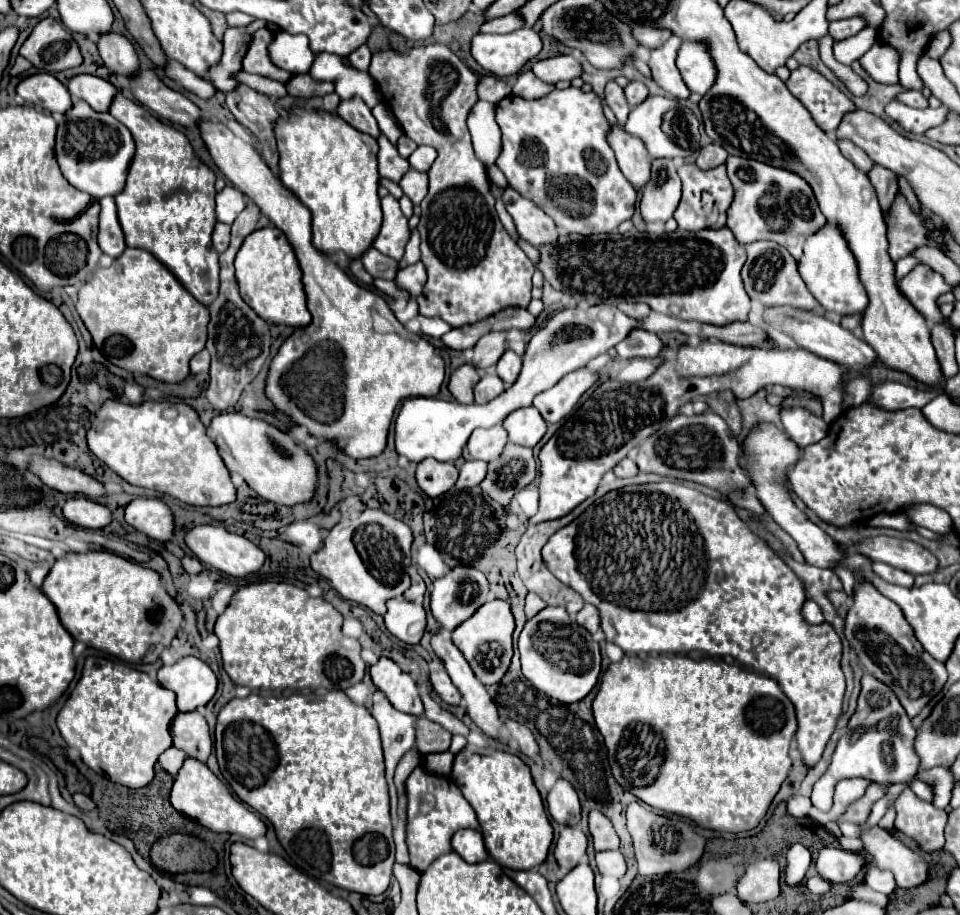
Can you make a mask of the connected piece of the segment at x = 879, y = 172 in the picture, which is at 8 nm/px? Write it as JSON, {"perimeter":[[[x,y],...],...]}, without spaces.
{"perimeter":[[[875,165],[873,171],[869,173],[869,179],[871,179],[871,183],[877,191],[881,211],[883,211],[883,215],[887,215],[887,209],[891,209],[891,201],[895,201],[895,197],[899,195],[897,177],[889,169],[885,169],[881,165]]]}

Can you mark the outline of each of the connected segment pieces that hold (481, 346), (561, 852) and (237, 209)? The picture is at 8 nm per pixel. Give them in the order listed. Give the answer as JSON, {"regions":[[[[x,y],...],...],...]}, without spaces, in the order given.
{"regions":[[[[489,333],[473,347],[471,363],[483,373],[487,367],[495,365],[505,351],[505,333]]],[[[563,827],[555,845],[555,859],[561,867],[573,869],[585,855],[587,835],[579,827]]],[[[225,185],[223,191],[217,193],[217,221],[231,225],[235,217],[245,209],[245,195],[239,193],[233,185]]]]}

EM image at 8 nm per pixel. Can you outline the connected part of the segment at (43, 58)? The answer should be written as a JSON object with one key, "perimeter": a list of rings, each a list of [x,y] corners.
{"perimeter":[[[51,15],[41,19],[19,51],[33,67],[43,71],[63,71],[81,65],[81,53],[71,33]]]}

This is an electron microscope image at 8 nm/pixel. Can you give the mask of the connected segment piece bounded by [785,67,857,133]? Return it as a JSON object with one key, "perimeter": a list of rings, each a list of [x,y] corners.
{"perimeter":[[[797,67],[787,79],[787,89],[809,109],[813,121],[825,131],[835,133],[843,117],[857,111],[853,101],[809,67]]]}

